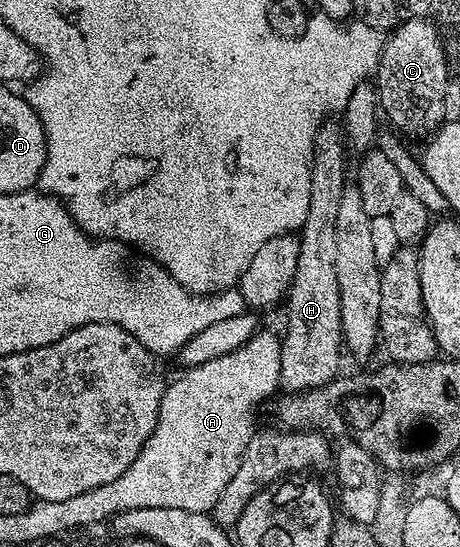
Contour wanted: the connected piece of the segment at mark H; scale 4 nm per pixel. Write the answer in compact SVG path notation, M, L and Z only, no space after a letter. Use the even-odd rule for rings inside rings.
M327 118L315 131L309 182L309 214L298 229L297 274L293 274L287 304L287 336L282 337L279 388L284 393L324 388L340 375L339 355L344 355L341 298L337 286L337 210L341 194L348 191L347 160L343 157L345 129L338 119Z

